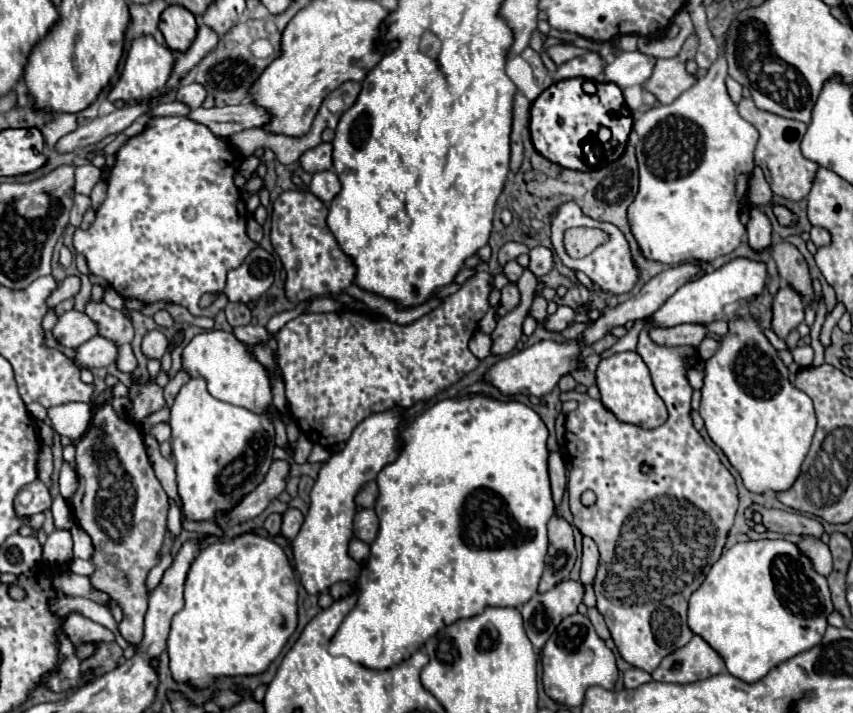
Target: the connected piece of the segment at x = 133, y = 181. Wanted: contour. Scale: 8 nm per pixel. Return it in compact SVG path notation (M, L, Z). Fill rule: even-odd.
M150 118L148 120L148 128L130 138L116 154L116 164L110 170L110 178L108 178L108 196L102 202L102 206L96 212L96 220L88 230L76 230L74 234L74 248L78 254L84 254L88 260L88 268L94 276L100 276L104 280L108 280L108 284L124 298L136 298L142 300L146 304L154 304L158 300L168 300L172 304L180 304L184 308L188 308L188 312L192 316L216 316L226 304L228 298L224 296L224 286L226 286L226 274L230 268L238 268L244 258L248 256L248 252L252 252L252 248L256 248L258 244L252 242L246 234L246 204L240 196L240 190L234 186L234 172L240 168L242 164L242 156L230 146L230 142L226 138L218 138L214 136L204 124L192 122L188 118ZM204 294L214 294L216 300L208 306L208 308L200 308L200 298Z

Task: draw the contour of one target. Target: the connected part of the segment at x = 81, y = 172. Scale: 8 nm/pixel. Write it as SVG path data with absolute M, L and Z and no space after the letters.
M94 164L78 166L74 192L76 192L76 194L90 194L90 190L96 186L96 182L100 180L100 176L102 176L102 170L96 168Z

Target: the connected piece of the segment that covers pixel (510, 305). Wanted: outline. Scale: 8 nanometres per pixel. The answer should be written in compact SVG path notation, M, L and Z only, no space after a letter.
M508 282L508 284L502 288L502 298L500 298L498 314L504 316L504 314L512 312L518 304L520 304L520 292L518 292L518 286L512 284L512 282Z

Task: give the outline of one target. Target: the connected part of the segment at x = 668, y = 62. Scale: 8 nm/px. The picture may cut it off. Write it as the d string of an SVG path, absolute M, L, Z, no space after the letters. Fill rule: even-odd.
M682 52L676 58L660 58L656 60L654 74L650 80L644 84L660 104L670 104L674 102L682 92L686 92L700 76L704 76L706 70L698 70L696 74L688 74L682 62Z

